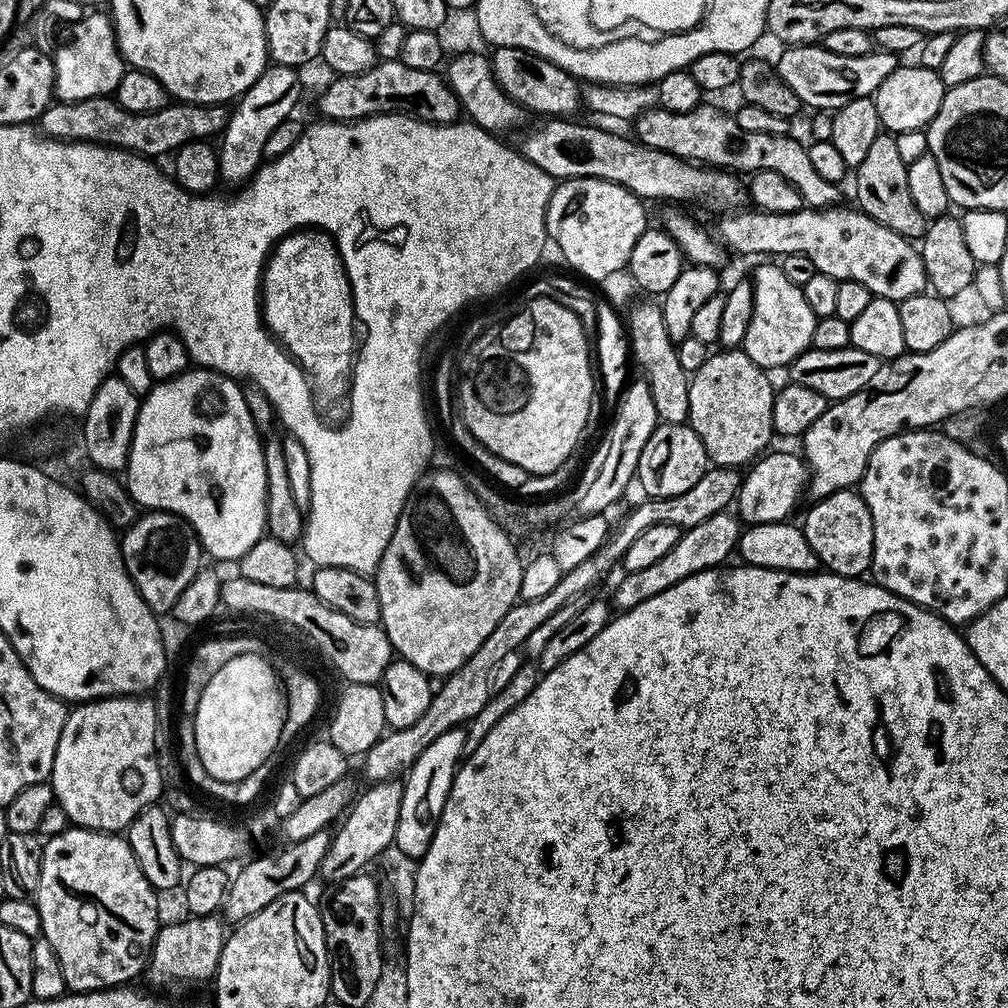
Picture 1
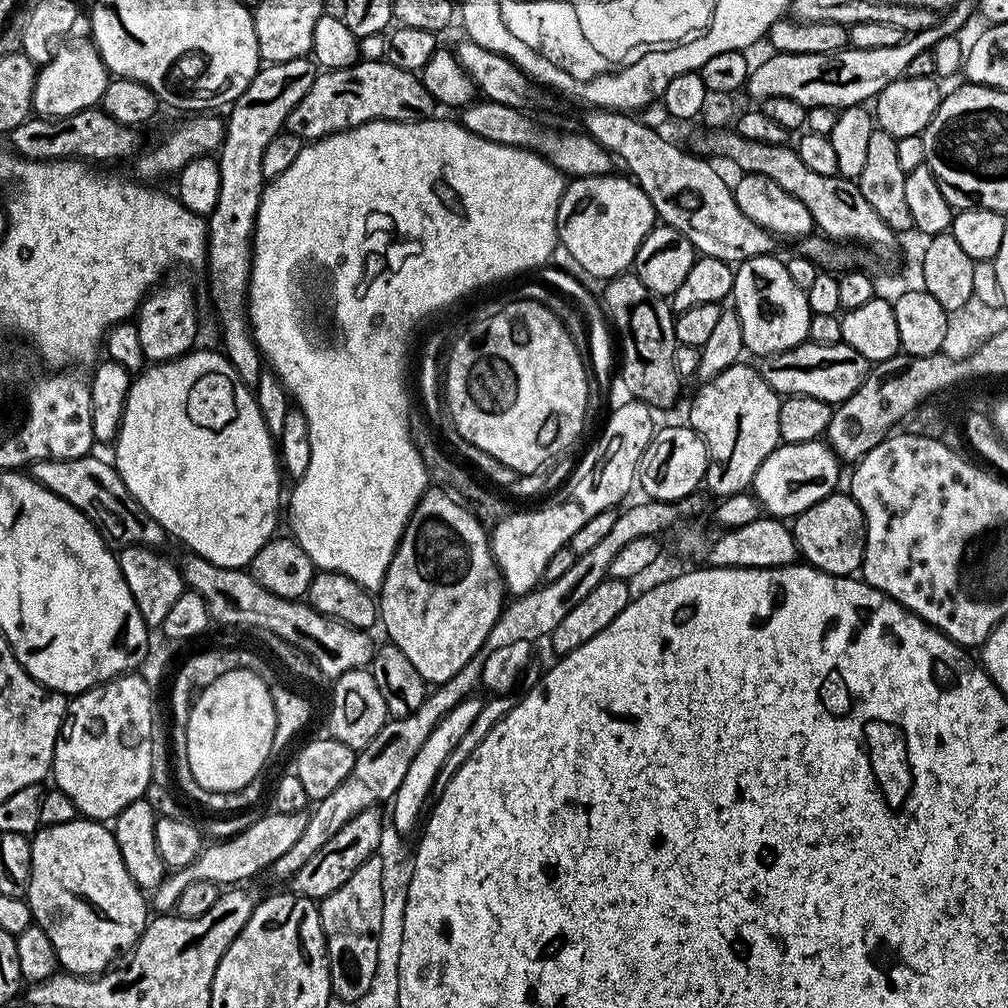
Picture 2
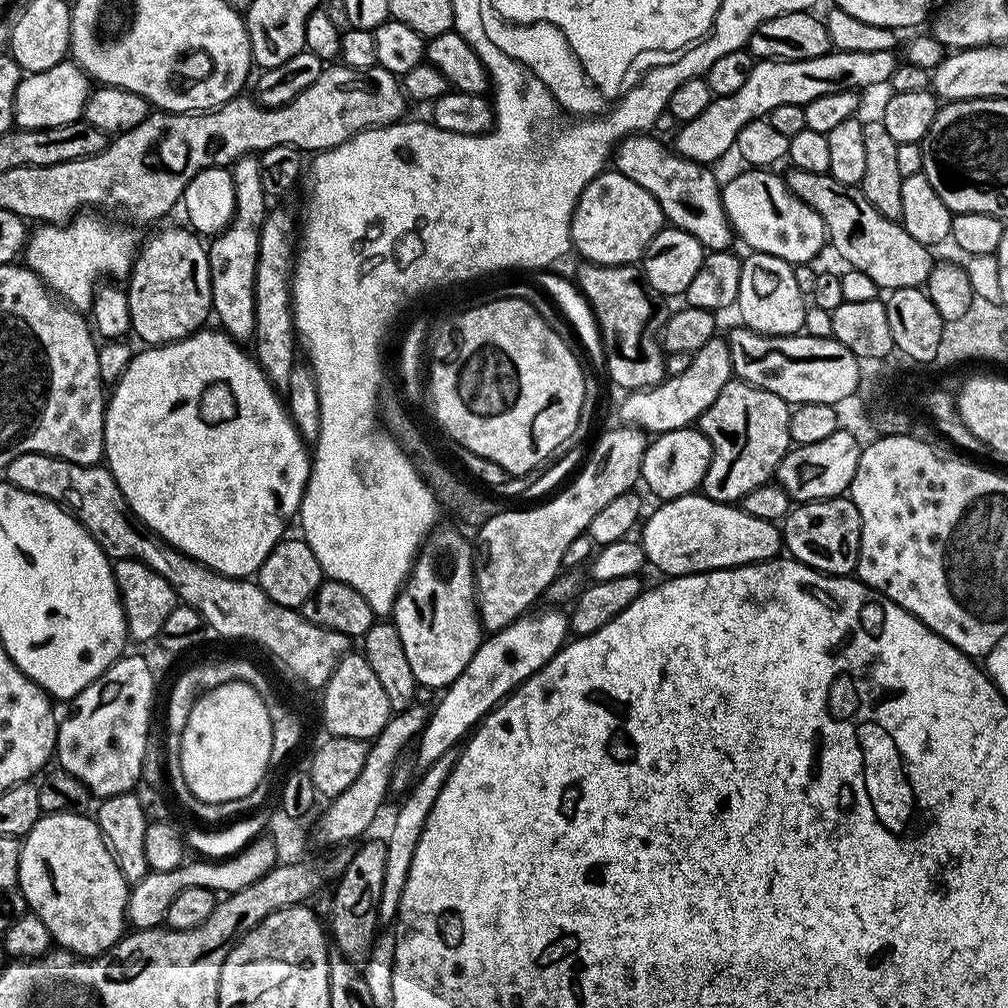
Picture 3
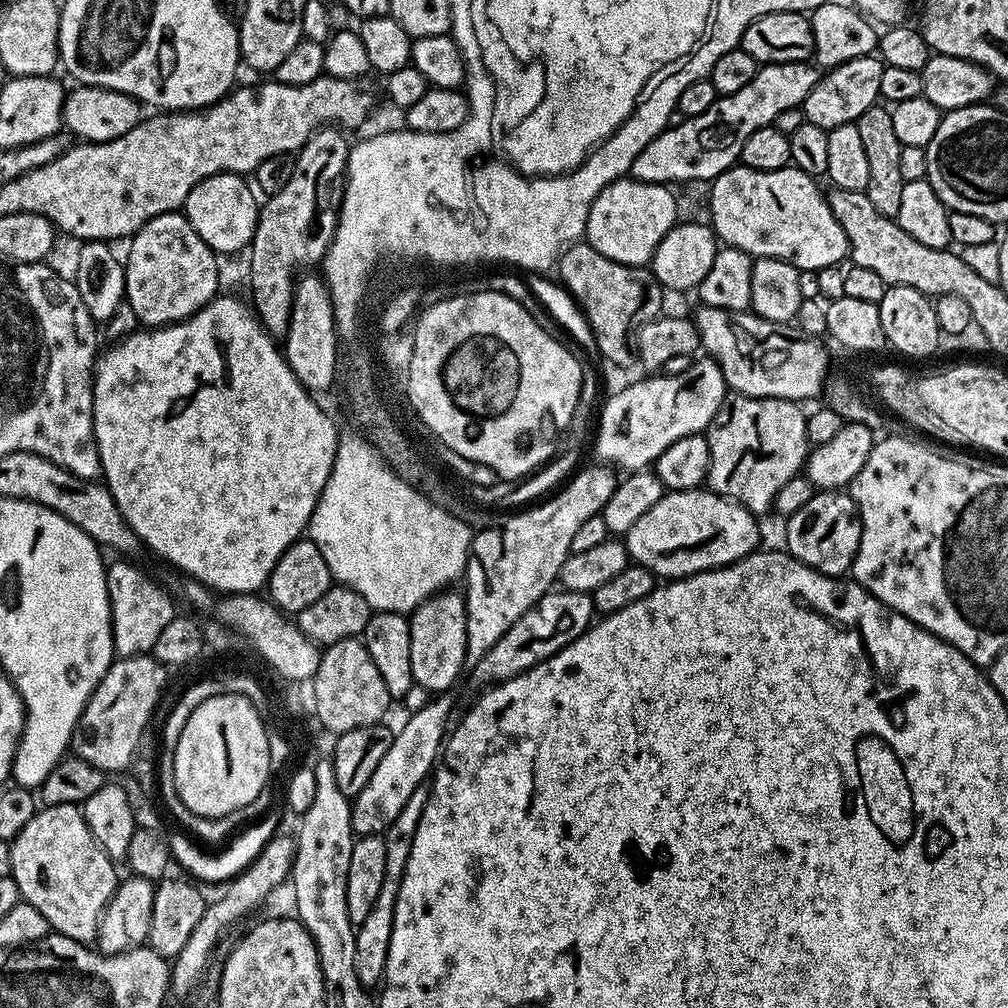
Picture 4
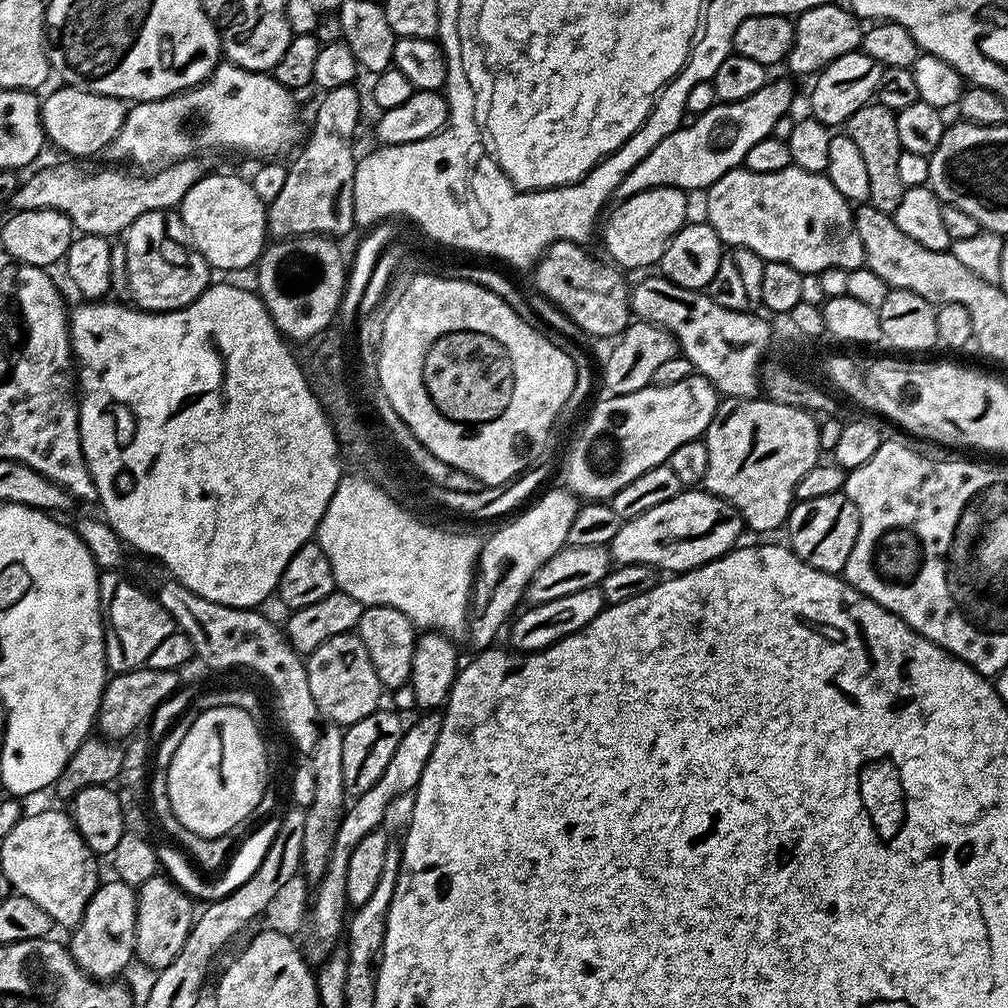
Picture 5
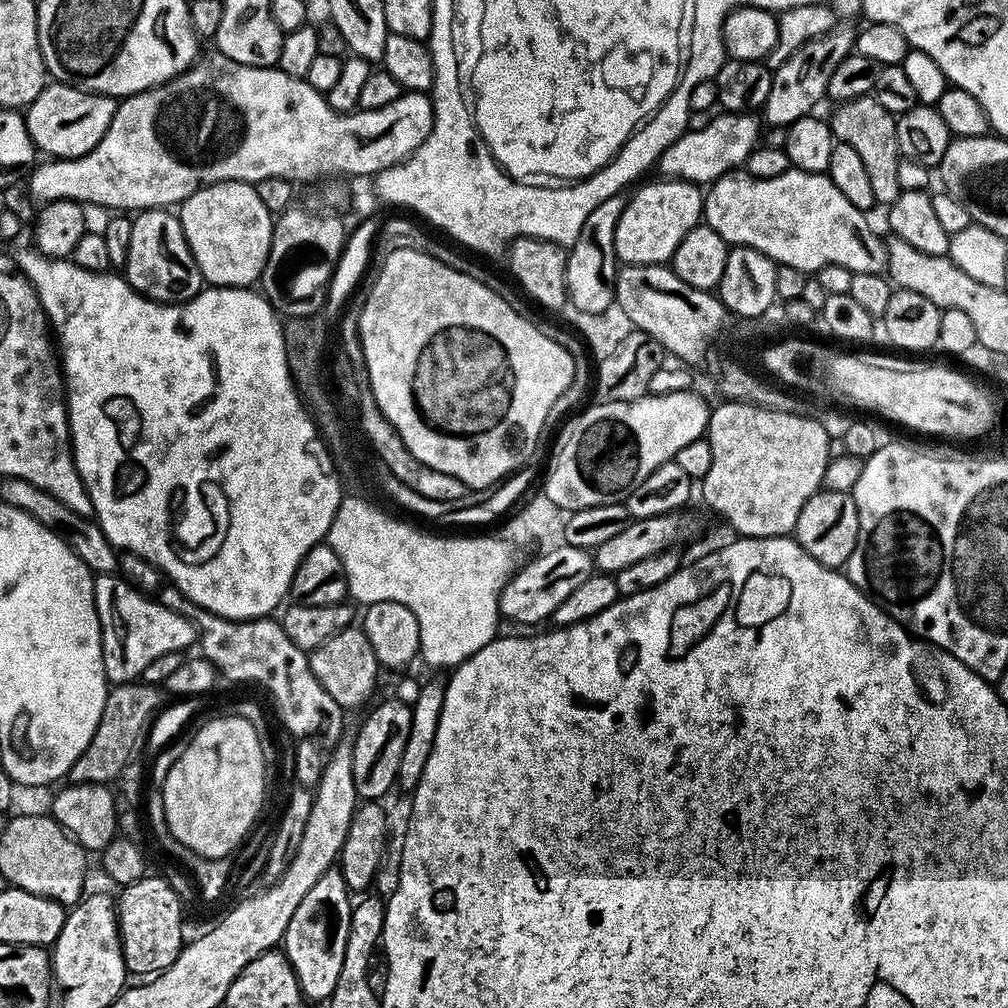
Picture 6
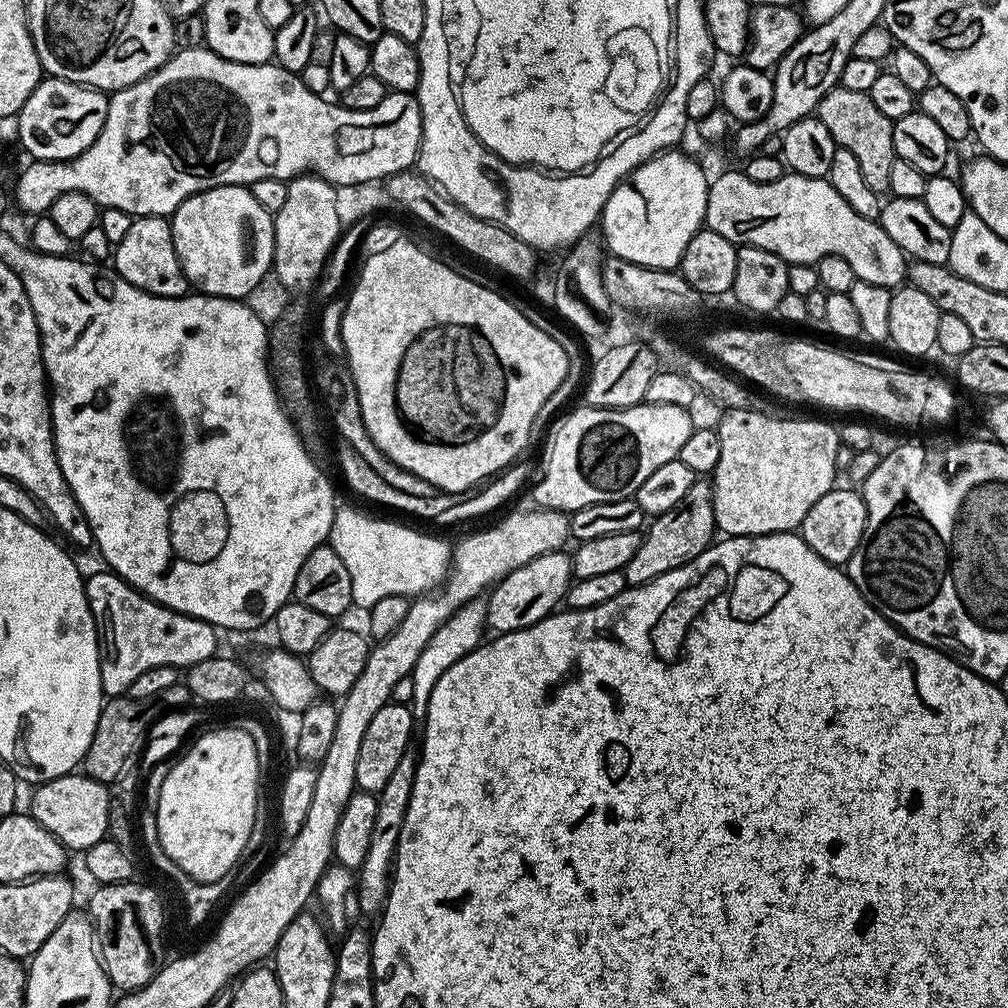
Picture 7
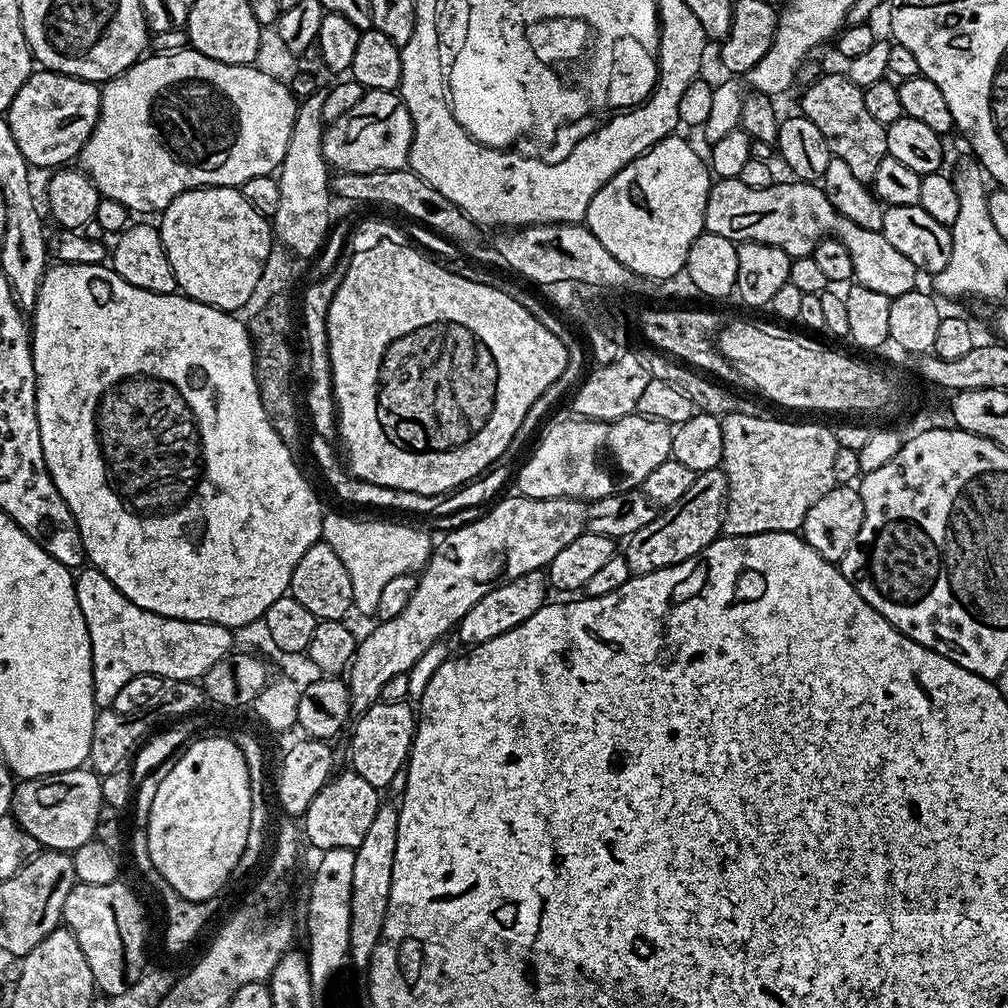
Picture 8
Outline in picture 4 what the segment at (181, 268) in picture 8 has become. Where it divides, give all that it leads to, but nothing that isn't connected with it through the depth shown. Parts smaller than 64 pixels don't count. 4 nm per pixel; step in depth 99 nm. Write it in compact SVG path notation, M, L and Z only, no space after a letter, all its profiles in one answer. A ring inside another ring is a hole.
M219 172L195 184L184 199L182 215L190 222L198 238L202 238L202 242L206 242L206 246L210 246L217 254L243 253L252 243L258 215L258 199L256 200L257 193L253 185L249 181L248 185L244 180L247 179L235 172Z

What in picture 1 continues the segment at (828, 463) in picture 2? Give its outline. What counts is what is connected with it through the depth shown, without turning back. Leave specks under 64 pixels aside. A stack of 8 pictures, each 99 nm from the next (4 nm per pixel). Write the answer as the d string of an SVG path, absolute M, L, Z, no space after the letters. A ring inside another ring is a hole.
M772 452L759 457L741 479L737 492L736 509L739 519L750 526L785 521L794 508L803 488L807 487L810 472L807 463L799 453Z

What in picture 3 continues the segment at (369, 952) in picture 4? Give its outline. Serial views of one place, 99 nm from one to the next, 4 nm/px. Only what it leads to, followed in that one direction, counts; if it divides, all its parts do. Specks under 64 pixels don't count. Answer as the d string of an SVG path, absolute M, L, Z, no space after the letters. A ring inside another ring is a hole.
M455 751L442 754L426 769L419 773L420 781L416 785L411 785L412 793L399 801L398 819L395 823L395 831L386 842L386 870L384 871L384 881L382 882L382 898L380 899L380 919L381 925L391 925L395 921L400 911L400 899L402 890L406 886L406 878L410 874L410 862L414 862L414 850L418 850L418 838L422 838L422 830L426 826L426 818L430 818L430 810L438 802L438 794L442 794L442 786L452 773L452 767L456 764L457 753Z

